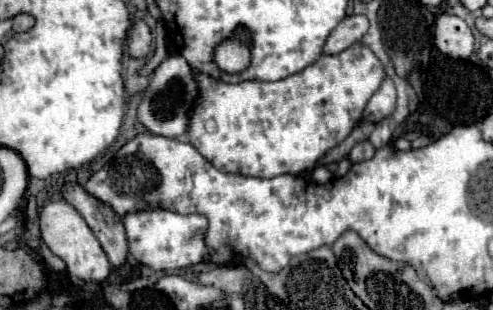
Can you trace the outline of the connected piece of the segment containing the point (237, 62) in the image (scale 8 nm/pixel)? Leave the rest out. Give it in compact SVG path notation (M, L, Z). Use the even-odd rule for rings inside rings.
M237 28L233 38L227 38L213 50L213 62L219 70L227 74L237 74L245 70L251 62L251 34L245 28Z

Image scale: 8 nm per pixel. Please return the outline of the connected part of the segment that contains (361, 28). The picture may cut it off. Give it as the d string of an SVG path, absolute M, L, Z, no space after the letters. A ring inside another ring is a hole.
M349 16L349 18L345 18L333 30L333 34L329 34L329 38L325 40L323 54L339 54L341 50L345 50L351 44L359 42L367 30L369 30L369 22L367 22L365 16Z

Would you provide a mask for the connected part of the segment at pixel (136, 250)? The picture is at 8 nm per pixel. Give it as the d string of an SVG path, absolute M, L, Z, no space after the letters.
M147 210L147 212L133 212L123 216L123 224L127 230L129 254L141 264L151 266L153 270L185 268L185 266L203 262L209 256L209 250L203 238L207 220L203 216L197 216L197 214L183 216L171 210Z

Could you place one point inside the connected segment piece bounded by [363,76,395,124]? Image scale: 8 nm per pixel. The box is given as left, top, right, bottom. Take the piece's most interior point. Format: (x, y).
(382, 104)

